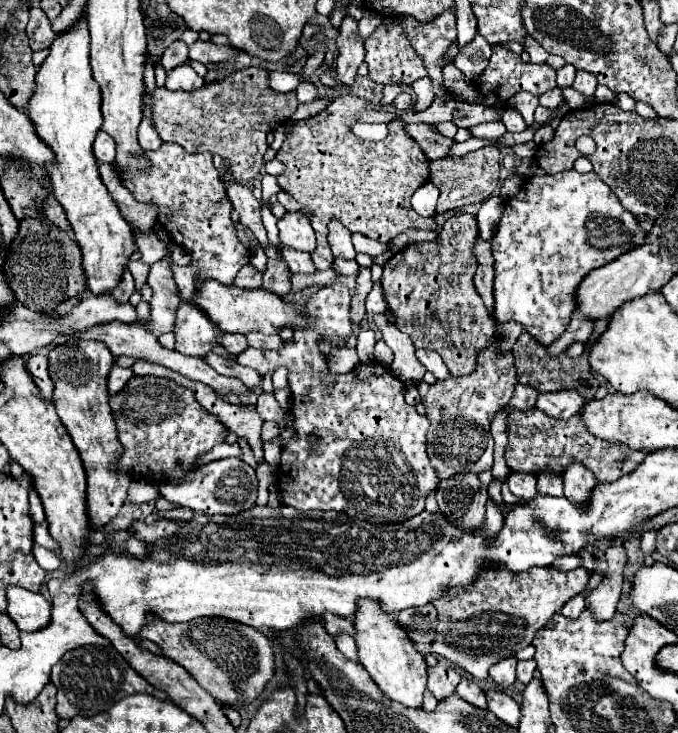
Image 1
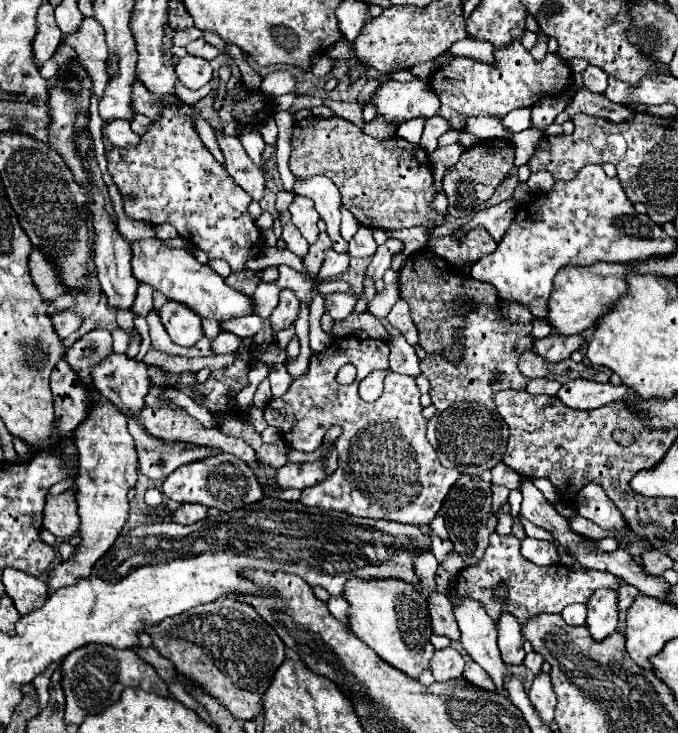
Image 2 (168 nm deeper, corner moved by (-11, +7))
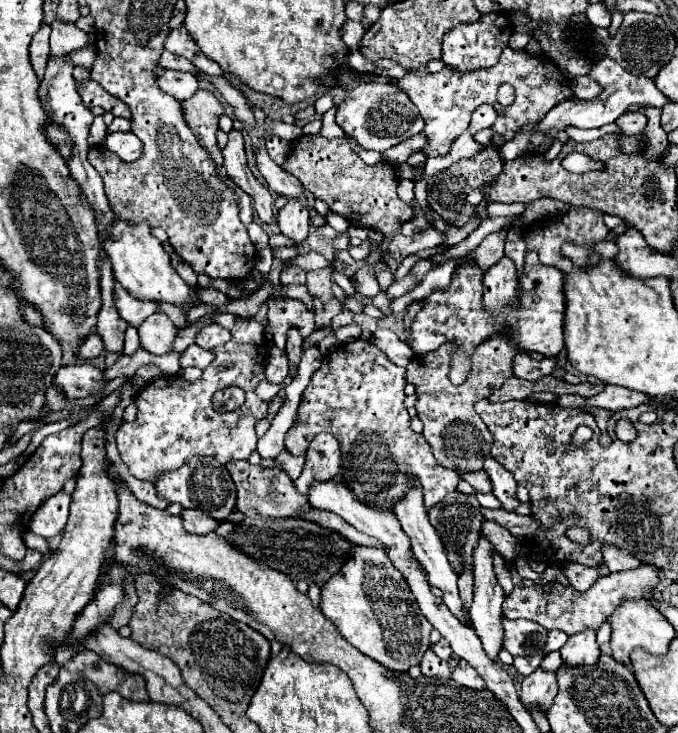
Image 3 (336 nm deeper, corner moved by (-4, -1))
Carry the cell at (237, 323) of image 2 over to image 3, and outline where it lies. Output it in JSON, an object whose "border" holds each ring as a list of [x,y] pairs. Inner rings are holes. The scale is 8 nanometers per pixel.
{"border":[[[210,324],[210,326],[204,326],[204,328],[198,332],[196,344],[202,346],[202,348],[206,348],[206,350],[212,350],[212,348],[216,348],[216,346],[220,346],[220,344],[226,344],[230,338],[232,338],[230,330],[222,328],[220,324]]]}

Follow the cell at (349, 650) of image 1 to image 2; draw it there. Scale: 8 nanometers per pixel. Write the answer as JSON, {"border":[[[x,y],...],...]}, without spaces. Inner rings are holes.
{"border":[[[329,596],[329,600],[327,600],[327,606],[329,606],[329,610],[343,622],[343,624],[347,624],[347,600],[343,598],[343,596]]]}

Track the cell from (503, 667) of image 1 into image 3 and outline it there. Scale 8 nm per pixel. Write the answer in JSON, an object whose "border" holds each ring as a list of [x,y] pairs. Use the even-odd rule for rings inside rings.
{"border":[[[482,538],[480,544],[476,546],[476,554],[474,554],[474,602],[470,606],[470,618],[472,618],[472,628],[476,630],[476,634],[482,640],[482,648],[488,654],[488,658],[498,660],[498,654],[502,650],[502,642],[504,642],[504,626],[502,626],[502,602],[504,602],[504,590],[502,586],[496,582],[494,576],[494,568],[492,568],[492,544]]]}

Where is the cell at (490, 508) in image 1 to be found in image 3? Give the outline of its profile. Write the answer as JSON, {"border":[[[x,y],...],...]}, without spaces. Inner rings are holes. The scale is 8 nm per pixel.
{"border":[[[638,566],[636,570],[612,572],[600,576],[592,588],[578,592],[572,586],[562,586],[560,582],[550,582],[546,586],[516,586],[504,600],[504,616],[508,620],[528,618],[542,624],[546,630],[562,628],[566,634],[576,634],[582,628],[598,628],[608,616],[628,598],[642,598],[652,594],[658,584],[658,570],[654,566]]]}

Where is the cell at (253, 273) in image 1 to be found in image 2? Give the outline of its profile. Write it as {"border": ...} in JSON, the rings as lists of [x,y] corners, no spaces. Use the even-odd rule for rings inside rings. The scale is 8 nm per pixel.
{"border":[[[243,270],[243,272],[233,272],[233,274],[231,274],[229,278],[225,278],[225,280],[227,280],[227,284],[229,284],[231,288],[235,288],[237,292],[245,292],[247,296],[251,296],[251,294],[255,292],[257,284],[261,282],[259,274],[251,272],[251,270]]]}

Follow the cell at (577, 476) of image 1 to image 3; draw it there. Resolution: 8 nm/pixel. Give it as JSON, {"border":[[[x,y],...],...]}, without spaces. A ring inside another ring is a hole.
{"border":[[[602,544],[602,556],[610,572],[622,572],[622,570],[632,570],[640,566],[640,560],[636,560],[630,552],[614,546],[614,544]]]}

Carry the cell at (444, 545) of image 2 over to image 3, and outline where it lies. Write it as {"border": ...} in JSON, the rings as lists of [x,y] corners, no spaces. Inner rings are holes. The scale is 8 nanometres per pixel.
{"border":[[[416,484],[416,486],[412,488],[412,492],[408,492],[408,496],[404,498],[404,502],[396,504],[394,514],[396,514],[396,518],[400,520],[404,532],[410,536],[410,540],[412,540],[412,550],[416,552],[416,558],[420,560],[420,564],[424,566],[424,570],[428,572],[428,580],[430,580],[430,584],[442,590],[442,594],[444,594],[442,600],[444,600],[444,604],[448,606],[448,610],[450,610],[456,618],[464,620],[464,614],[466,614],[466,612],[464,612],[464,604],[462,604],[462,600],[460,600],[460,596],[458,596],[458,584],[456,584],[456,582],[458,582],[458,574],[454,572],[452,564],[448,562],[448,556],[446,556],[444,544],[442,544],[440,536],[436,534],[434,526],[432,526],[430,520],[428,520],[428,512],[426,512],[424,502],[422,502],[420,484]]]}

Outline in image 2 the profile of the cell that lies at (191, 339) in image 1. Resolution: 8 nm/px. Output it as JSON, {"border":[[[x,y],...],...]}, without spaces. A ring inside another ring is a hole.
{"border":[[[167,300],[167,304],[159,310],[159,318],[163,320],[171,340],[179,346],[193,346],[199,338],[203,338],[201,318],[179,302]]]}

